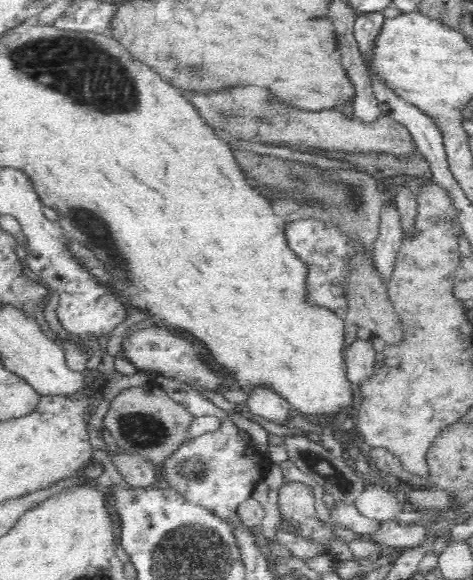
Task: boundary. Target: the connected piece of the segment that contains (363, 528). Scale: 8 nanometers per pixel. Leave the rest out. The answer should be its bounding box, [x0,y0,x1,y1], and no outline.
[330,503,382,537]

